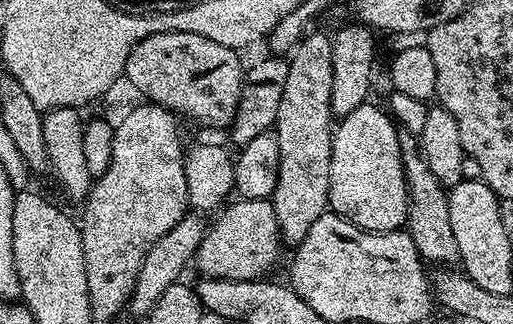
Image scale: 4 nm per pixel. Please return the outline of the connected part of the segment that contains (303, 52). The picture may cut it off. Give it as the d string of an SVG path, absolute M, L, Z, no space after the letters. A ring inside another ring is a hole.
M311 31L294 46L292 56L289 58L288 83L284 87L284 96L280 98L280 111L274 121L272 130L274 136L278 139L278 146L280 147L280 175L276 179L276 191L272 200L276 213L276 223L278 224L278 234L282 236L283 246L286 247L299 245L304 239L304 235L308 235L312 223L316 223L316 219L320 219L320 215L327 213L330 203L330 142L332 140L332 122L335 120L334 112L332 112L332 43L330 39L331 34L329 32L317 33L317 31Z

